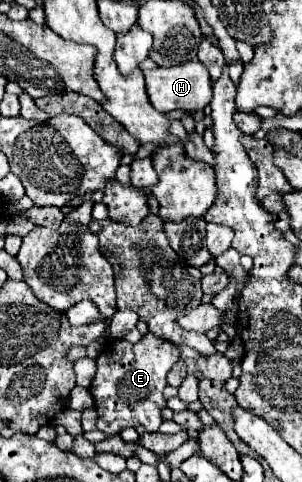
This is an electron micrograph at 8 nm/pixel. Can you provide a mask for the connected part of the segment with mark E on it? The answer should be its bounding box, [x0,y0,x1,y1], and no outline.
[91,333,179,435]

